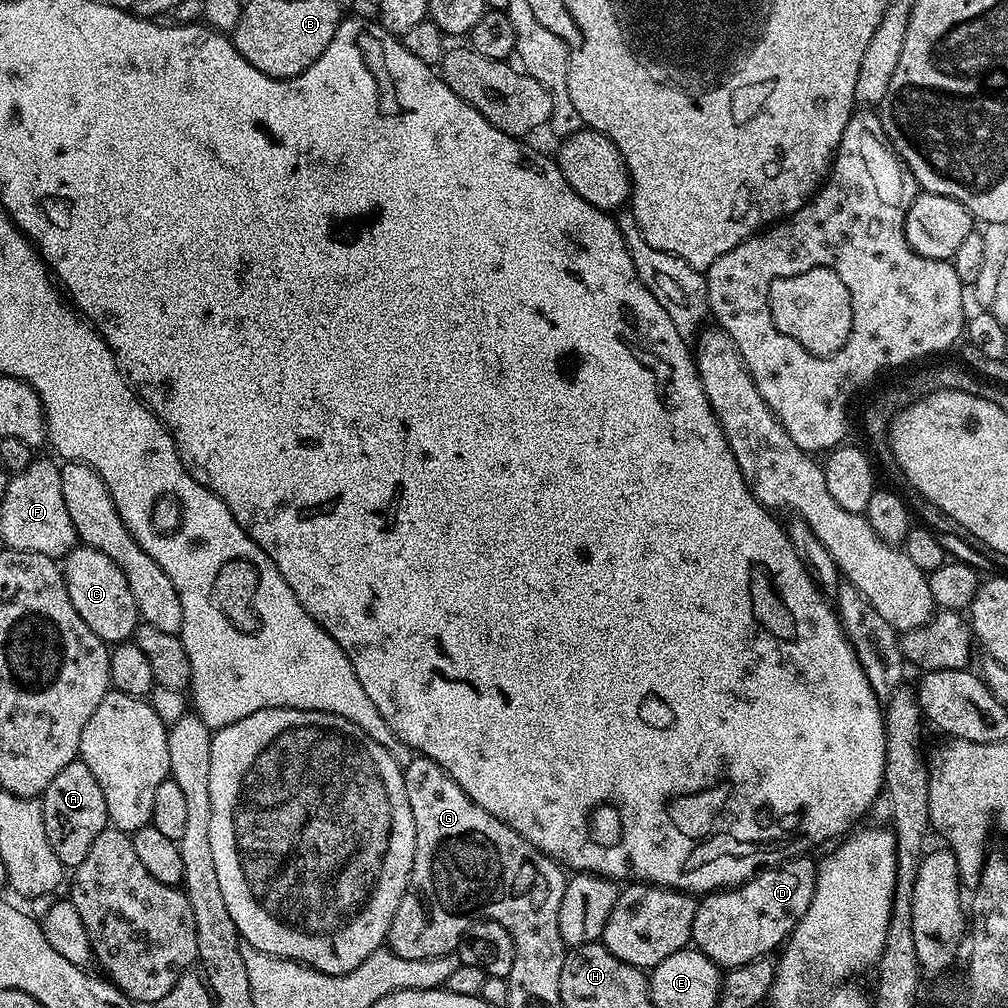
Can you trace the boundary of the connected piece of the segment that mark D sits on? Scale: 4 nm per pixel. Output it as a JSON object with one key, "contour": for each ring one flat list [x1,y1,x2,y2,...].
{"contour":[[797,856,757,871,753,879,742,884,707,893,696,906,691,943,722,970,741,968,775,953,814,898,818,864,808,859,812,858]]}

